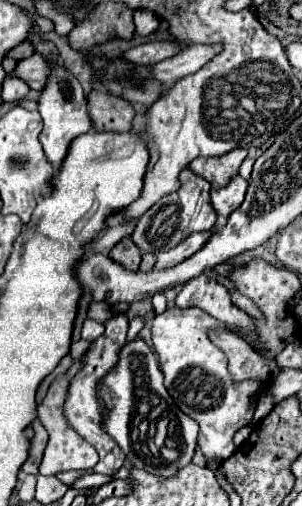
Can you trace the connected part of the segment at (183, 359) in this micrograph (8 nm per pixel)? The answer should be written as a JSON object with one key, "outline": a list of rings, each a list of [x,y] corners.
{"outline":[[[169,308],[153,318],[153,348],[159,356],[171,398],[187,416],[197,420],[201,426],[197,446],[207,458],[227,460],[235,452],[233,434],[245,424],[249,424],[253,416],[251,402],[255,394],[263,388],[259,382],[247,382],[239,386],[231,382],[225,364],[225,354],[207,336],[213,328],[229,330],[227,324],[211,318],[199,308]]]}

